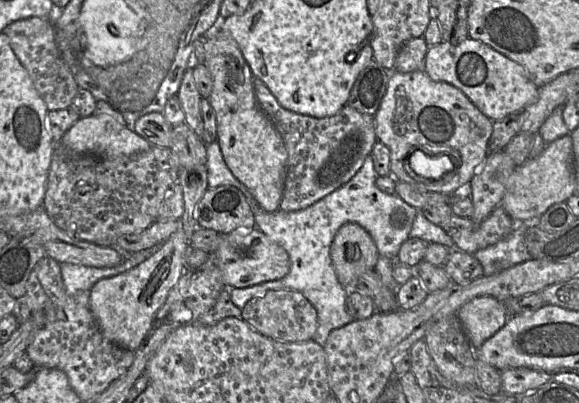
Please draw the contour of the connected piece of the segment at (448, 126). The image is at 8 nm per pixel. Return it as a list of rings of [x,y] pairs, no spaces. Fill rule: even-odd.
[[[423,69],[409,73],[390,71],[387,90],[374,114],[377,140],[390,150],[390,171],[397,181],[409,183],[419,190],[434,191],[446,195],[463,192],[488,155],[488,141],[493,131],[493,121],[485,116],[458,88],[447,82],[433,81]],[[416,149],[432,154],[448,155],[454,169],[437,180],[418,182],[404,168],[404,161]]]

